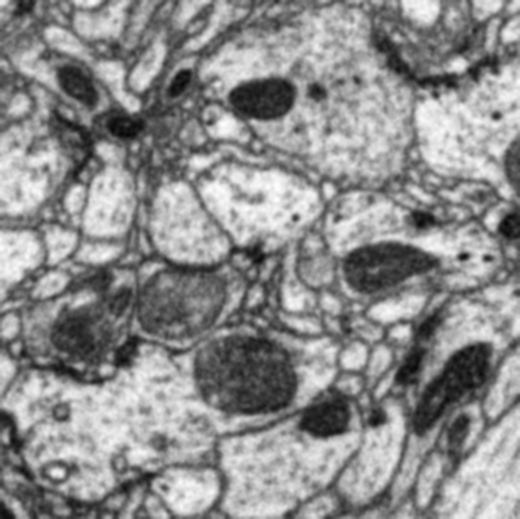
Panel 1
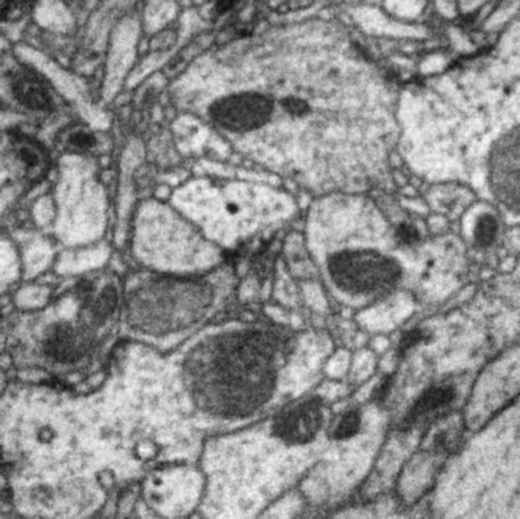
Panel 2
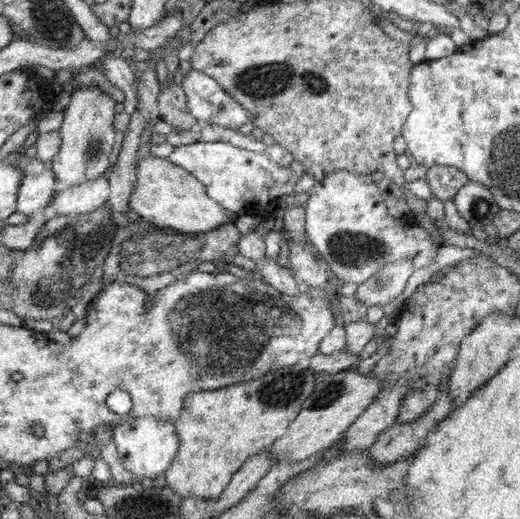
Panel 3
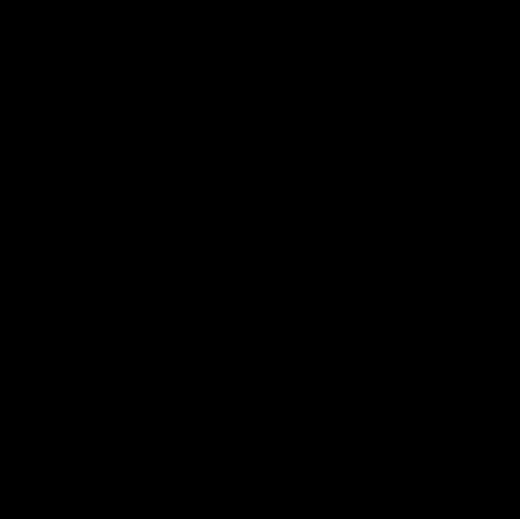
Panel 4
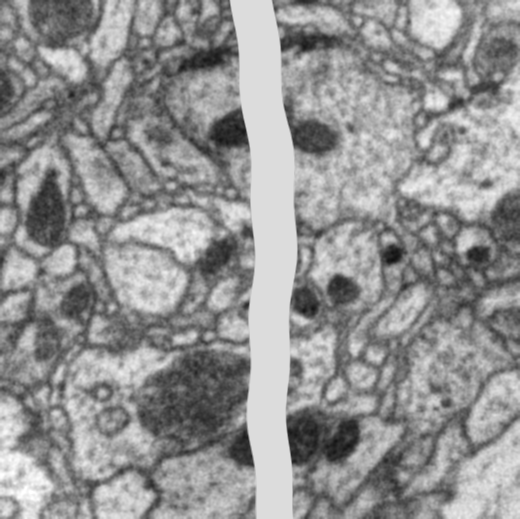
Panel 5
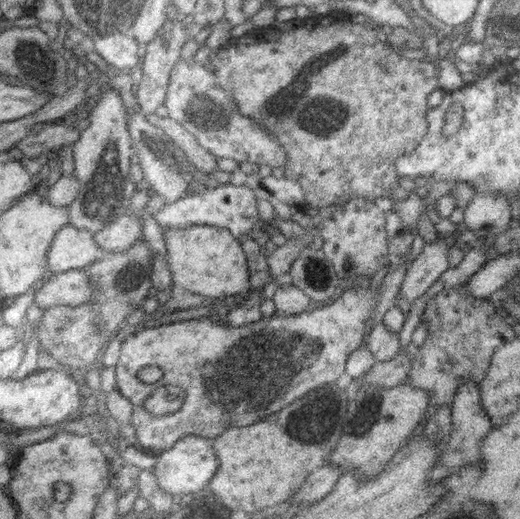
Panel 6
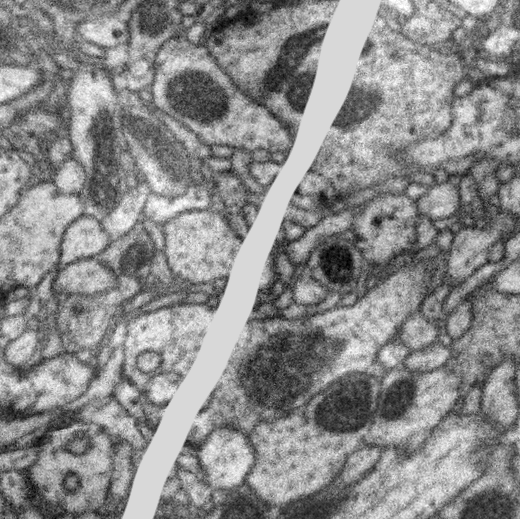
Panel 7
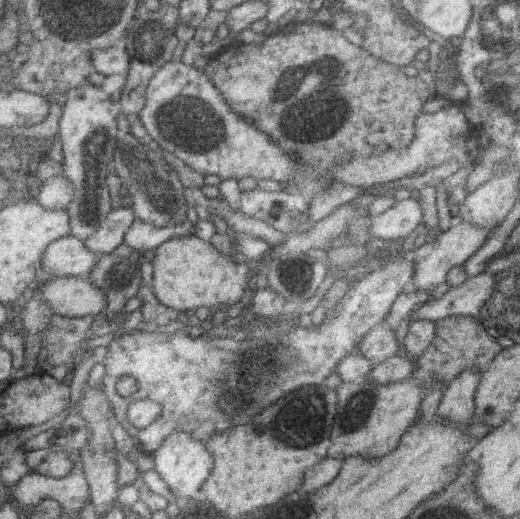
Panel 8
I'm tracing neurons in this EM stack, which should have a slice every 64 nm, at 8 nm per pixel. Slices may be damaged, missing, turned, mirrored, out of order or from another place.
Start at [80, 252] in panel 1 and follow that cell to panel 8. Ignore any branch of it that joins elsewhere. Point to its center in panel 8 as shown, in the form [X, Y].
[111, 236]

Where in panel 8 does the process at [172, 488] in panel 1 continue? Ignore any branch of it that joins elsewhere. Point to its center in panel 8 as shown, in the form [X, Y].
[184, 463]

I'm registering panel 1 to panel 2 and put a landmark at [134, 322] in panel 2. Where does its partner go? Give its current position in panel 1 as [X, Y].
[147, 319]

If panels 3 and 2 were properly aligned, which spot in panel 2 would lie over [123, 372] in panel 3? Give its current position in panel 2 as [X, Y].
[147, 422]

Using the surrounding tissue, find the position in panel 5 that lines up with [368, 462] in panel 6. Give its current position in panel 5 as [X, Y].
[348, 478]

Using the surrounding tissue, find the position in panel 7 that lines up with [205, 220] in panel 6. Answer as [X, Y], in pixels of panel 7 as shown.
[193, 204]

